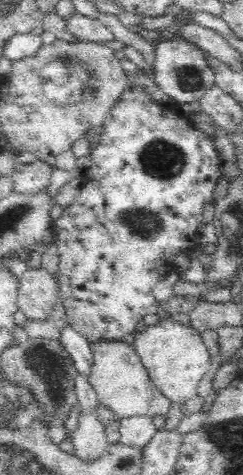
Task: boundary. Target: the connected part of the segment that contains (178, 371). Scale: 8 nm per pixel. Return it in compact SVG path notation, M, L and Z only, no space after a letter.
M169 317L159 320L156 325L141 327L131 337L134 350L154 385L173 403L181 406L196 396L199 380L207 374L213 362L199 333L195 328L187 328Z

